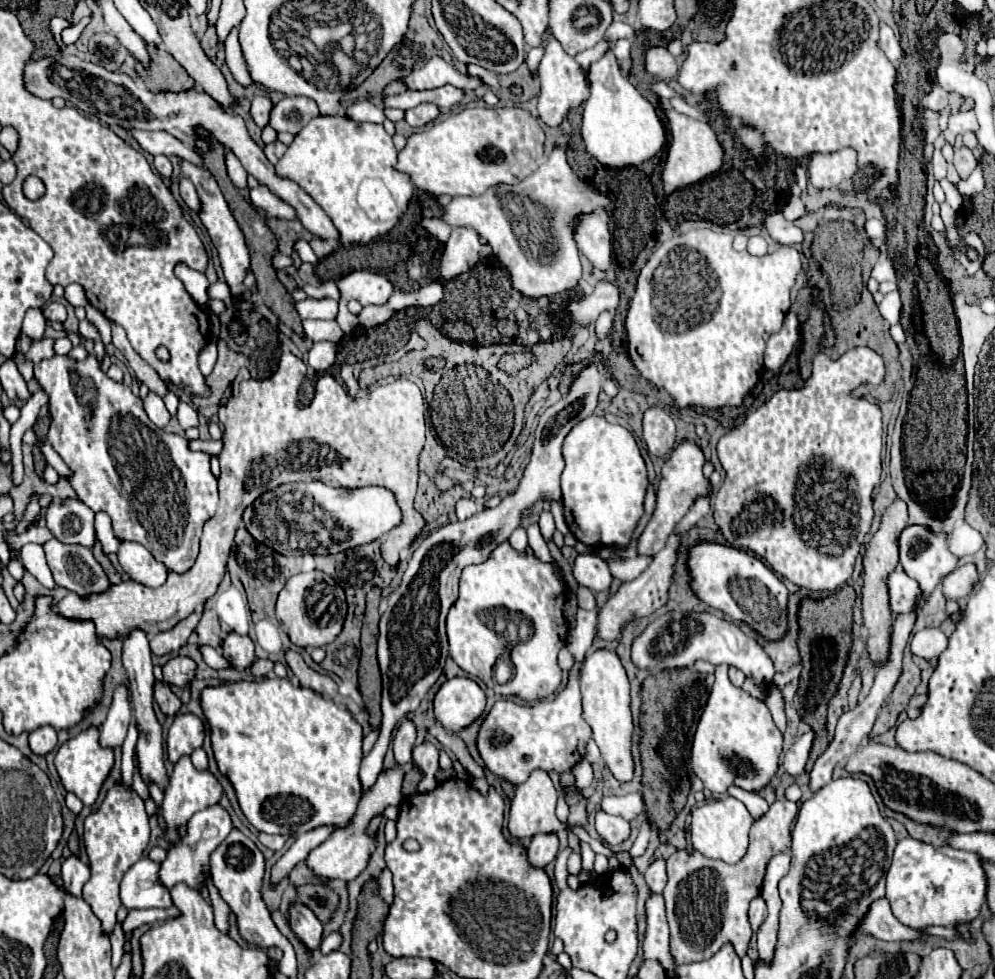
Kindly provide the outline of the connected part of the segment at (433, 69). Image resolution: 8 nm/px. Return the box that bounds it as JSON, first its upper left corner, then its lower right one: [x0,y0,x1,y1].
[400,57,468,89]

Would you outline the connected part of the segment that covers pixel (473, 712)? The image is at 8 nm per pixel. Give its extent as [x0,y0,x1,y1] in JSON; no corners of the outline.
[434,677,486,731]

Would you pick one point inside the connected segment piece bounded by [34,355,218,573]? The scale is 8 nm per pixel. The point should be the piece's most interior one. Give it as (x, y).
(121, 463)

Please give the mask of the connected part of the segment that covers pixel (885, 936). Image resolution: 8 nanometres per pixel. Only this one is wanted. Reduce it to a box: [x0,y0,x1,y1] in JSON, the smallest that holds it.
[854,897,922,941]

